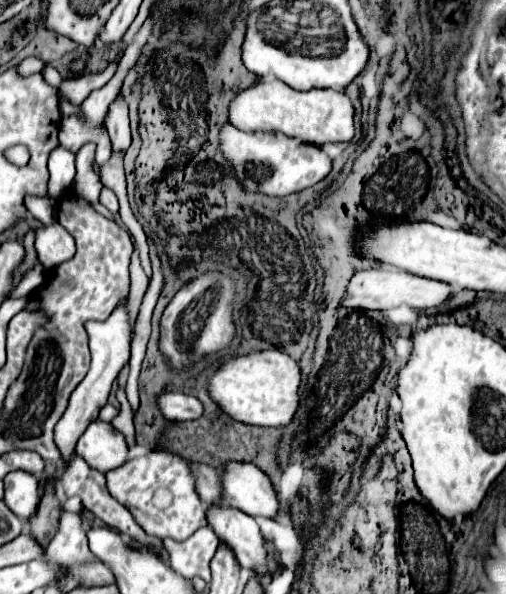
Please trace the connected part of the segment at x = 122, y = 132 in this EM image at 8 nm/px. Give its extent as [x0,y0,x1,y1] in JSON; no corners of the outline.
[106,95,132,153]

